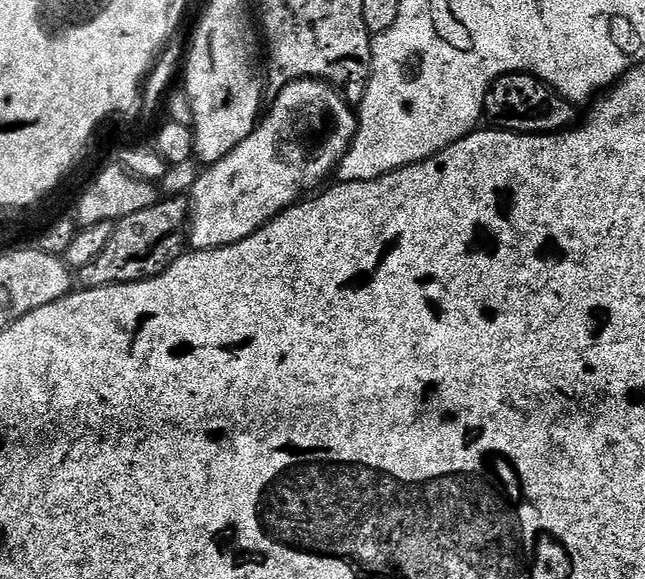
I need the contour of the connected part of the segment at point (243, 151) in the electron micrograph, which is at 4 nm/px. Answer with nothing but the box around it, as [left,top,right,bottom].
[187,80,358,251]

